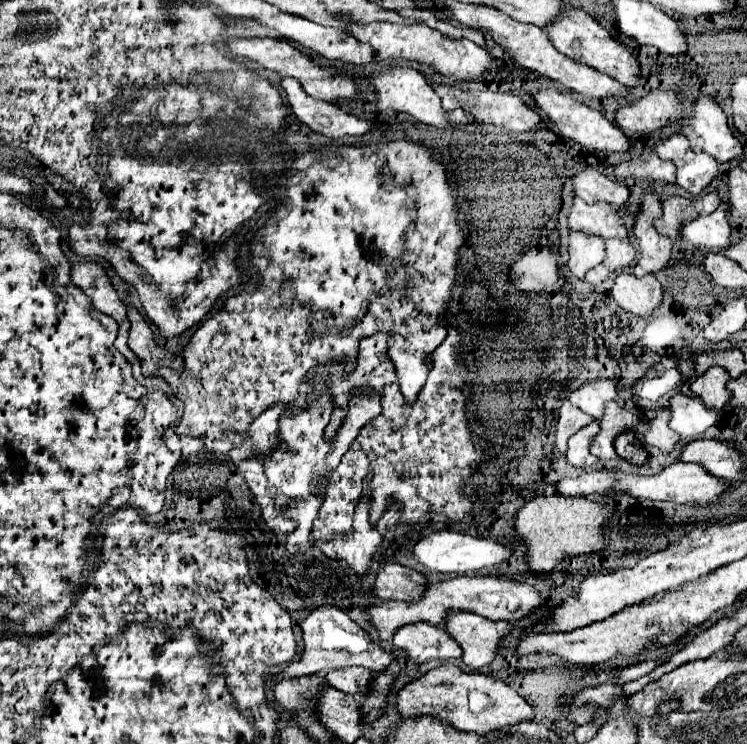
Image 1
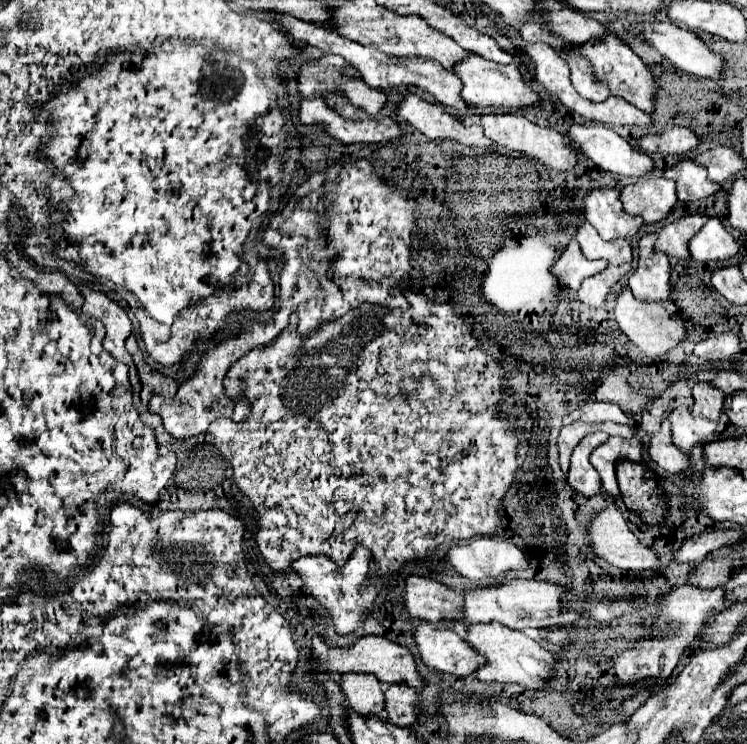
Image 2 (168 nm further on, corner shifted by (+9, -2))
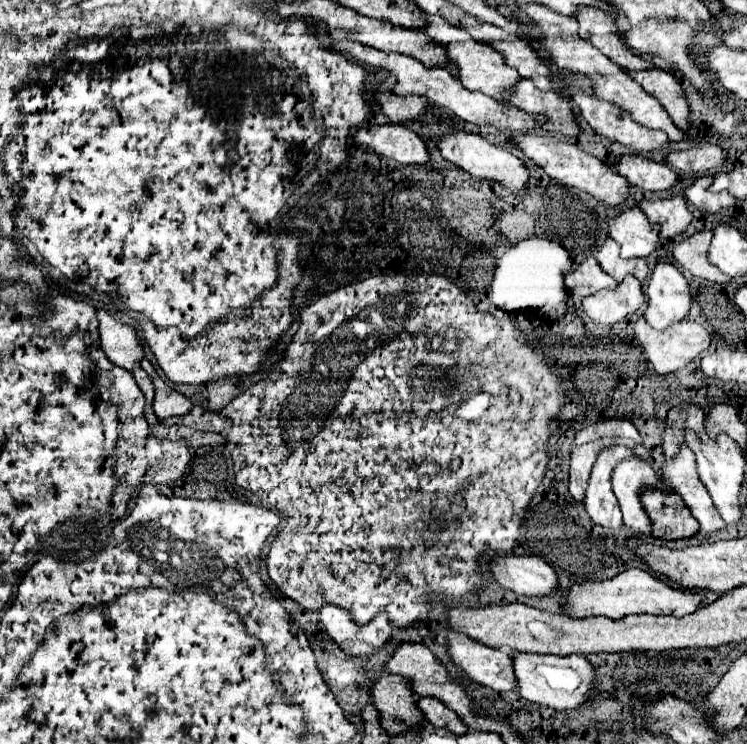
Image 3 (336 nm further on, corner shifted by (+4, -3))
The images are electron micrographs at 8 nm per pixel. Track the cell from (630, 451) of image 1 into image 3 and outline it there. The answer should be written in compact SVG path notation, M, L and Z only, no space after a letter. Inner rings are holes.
M644 489L640 501L650 517L652 537L656 539L690 537L700 527L676 491Z

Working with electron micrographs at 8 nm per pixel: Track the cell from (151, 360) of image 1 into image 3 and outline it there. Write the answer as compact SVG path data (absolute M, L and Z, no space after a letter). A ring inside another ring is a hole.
M148 359L140 361L140 367L150 375L154 389L156 389L156 397L154 397L154 413L158 419L168 419L168 417L176 417L176 415L184 415L190 411L192 403L188 397L184 397L182 393L178 393L176 389L172 389L158 373L156 369L150 365Z

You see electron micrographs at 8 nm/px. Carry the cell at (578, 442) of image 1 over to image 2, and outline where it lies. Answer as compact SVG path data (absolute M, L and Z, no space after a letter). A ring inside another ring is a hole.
M595 432L587 438L583 438L583 442L575 448L575 454L571 456L571 470L569 470L569 486L579 492L581 496L595 496L601 494L601 478L599 472L593 468L593 464L589 462L589 456L595 448L599 448L603 442L607 442L609 434L605 432Z

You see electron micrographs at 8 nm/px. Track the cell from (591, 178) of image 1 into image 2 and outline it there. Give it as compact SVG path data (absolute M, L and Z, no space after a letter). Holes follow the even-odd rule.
M591 190L585 198L585 220L603 240L633 238L645 220L633 220L623 210L619 190Z

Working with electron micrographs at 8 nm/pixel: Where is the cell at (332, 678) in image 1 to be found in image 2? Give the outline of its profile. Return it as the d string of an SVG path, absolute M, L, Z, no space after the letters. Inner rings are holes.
M343 674L341 688L349 706L361 716L379 716L385 712L385 694L381 682L373 674Z

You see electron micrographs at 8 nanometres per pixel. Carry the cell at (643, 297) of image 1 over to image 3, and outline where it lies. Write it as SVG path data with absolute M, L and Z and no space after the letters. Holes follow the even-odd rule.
M636 317L632 321L632 327L634 327L634 335L636 335L638 343L644 347L646 359L654 365L654 371L660 375L674 373L674 371L682 369L684 365L688 365L692 359L696 359L710 345L708 331L702 325L688 321L688 319L684 319L680 323L672 323L672 327L666 327L664 331L656 331L654 327L650 327L646 323L644 317Z

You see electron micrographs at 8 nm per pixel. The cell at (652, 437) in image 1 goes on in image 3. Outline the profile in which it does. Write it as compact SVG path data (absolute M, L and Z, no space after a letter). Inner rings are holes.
M686 445L680 447L676 457L672 457L662 465L662 477L664 477L664 483L672 487L690 507L702 531L710 533L710 531L724 529L726 523L720 519L720 513L716 511L712 497L708 495L704 483L700 481L694 453Z

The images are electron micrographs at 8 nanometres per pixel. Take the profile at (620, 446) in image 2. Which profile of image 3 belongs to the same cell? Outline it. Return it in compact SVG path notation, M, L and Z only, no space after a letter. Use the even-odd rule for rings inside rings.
M638 455L620 461L612 471L612 491L620 503L624 523L638 535L650 535L650 519L644 515L638 493L646 487L660 487L658 473Z

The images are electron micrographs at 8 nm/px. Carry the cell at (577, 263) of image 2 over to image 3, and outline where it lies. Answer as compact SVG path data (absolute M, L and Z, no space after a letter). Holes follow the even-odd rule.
M586 257L574 271L564 275L566 287L570 293L578 297L588 297L594 295L600 289L614 289L618 283L612 279L598 263L594 257Z

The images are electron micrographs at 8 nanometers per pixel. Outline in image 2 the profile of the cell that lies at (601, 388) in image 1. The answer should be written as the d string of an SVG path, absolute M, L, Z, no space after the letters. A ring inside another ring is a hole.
M591 402L591 404L583 404L579 406L575 412L567 414L563 418L565 424L571 422L617 422L617 424L629 424L629 418L625 416L625 412L617 406L617 404L609 404L609 402Z

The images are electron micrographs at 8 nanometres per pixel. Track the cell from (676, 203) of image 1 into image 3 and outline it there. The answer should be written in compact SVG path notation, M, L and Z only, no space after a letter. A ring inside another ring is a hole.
M710 229L698 231L698 233L682 239L680 243L672 243L672 255L692 275L708 279L708 281L716 281L716 283L726 283L726 281L730 281L730 277L724 275L722 271L718 271L706 259L710 239L712 239Z

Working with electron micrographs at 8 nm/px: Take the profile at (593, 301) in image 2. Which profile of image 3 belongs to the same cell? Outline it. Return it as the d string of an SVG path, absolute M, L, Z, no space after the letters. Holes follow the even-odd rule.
M626 275L612 291L598 291L598 295L582 301L586 315L596 323L616 323L638 311L644 303L642 285L634 275Z

